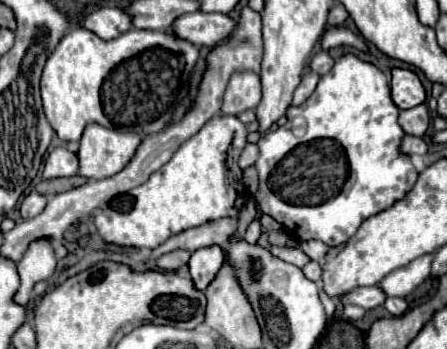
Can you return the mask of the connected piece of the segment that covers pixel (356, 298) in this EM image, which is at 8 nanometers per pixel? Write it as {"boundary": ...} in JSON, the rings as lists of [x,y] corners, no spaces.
{"boundary":[[[372,285],[372,287],[356,287],[356,289],[348,291],[348,293],[344,293],[342,297],[338,297],[340,303],[358,305],[362,309],[374,309],[374,307],[382,305],[384,299],[386,299],[386,295],[376,285]]]}

